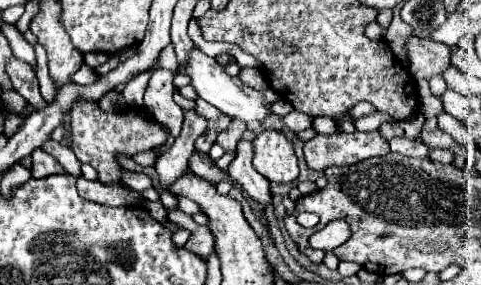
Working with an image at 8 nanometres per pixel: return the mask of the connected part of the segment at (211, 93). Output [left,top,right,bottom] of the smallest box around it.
[184,47,278,121]

